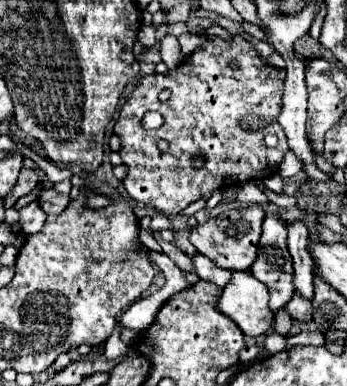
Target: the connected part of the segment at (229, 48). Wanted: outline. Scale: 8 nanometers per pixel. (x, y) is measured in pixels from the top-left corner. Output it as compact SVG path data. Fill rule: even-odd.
M240 35L233 36L229 42L219 36L209 36L177 68L167 70L167 74L143 76L135 90L127 96L127 102L123 104L119 120L113 128L121 140L119 154L129 170L123 180L127 194L137 202L173 216L181 214L201 196L209 198L215 188L227 188L247 180L263 180L273 176L283 160L283 154L289 150L283 128L275 122L265 130L245 132L239 126L239 118L245 114L277 118L283 108L283 86L285 70L263 62L255 46ZM233 62L237 68L231 68ZM161 90L171 90L171 98L167 102L157 100ZM149 110L161 112L161 128L145 130L141 126L143 114ZM267 134L275 134L279 138L275 148L265 146ZM159 140L169 142L165 152L159 150ZM197 152L203 152L207 160L205 168L201 170L189 168L189 156Z

